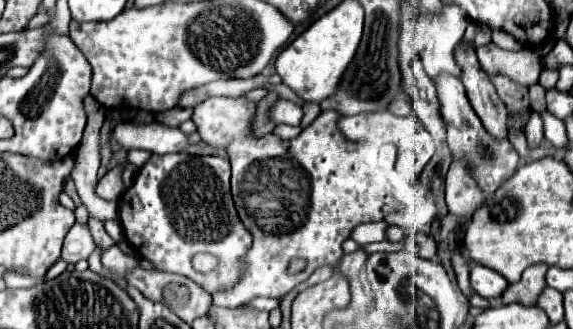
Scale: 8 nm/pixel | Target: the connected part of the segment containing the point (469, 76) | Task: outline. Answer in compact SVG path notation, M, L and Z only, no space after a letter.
M456 46L456 62L460 62L462 68L462 84L466 90L466 98L478 118L484 122L484 128L488 128L492 136L506 138L506 106L498 98L496 88L492 88L488 74L480 68L476 52L464 52L460 46Z

